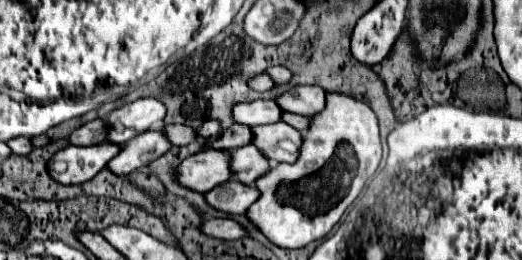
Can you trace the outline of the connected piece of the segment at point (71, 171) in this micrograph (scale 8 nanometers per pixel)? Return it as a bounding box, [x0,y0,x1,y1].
[51,143,121,185]

